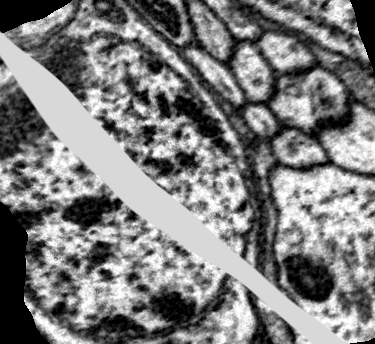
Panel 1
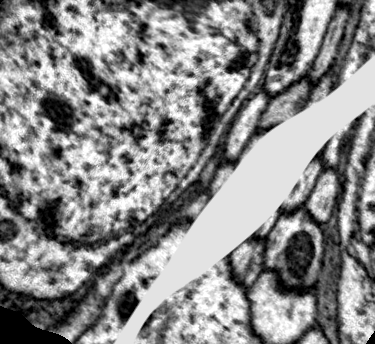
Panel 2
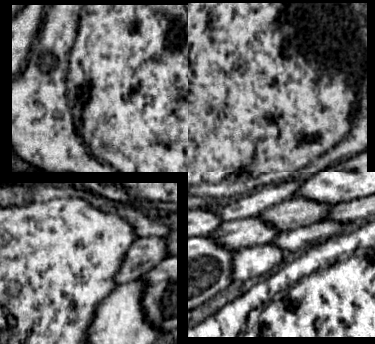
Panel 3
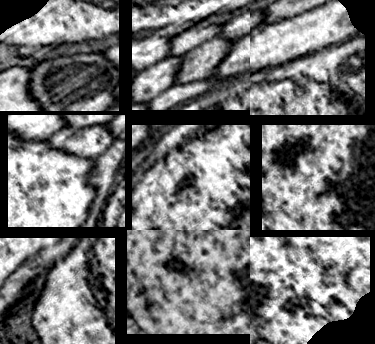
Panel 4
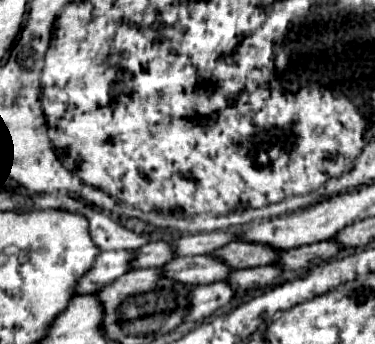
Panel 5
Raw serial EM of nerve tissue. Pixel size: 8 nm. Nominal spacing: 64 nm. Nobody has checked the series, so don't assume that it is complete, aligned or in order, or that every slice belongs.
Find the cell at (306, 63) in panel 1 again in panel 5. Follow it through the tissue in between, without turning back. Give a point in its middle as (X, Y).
(204, 300)

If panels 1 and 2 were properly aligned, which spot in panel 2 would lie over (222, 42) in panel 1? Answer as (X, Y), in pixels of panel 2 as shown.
(286, 104)

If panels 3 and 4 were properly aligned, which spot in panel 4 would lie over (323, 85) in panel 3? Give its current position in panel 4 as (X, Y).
(345, 145)

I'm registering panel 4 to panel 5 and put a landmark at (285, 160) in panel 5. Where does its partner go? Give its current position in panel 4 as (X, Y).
(281, 129)

